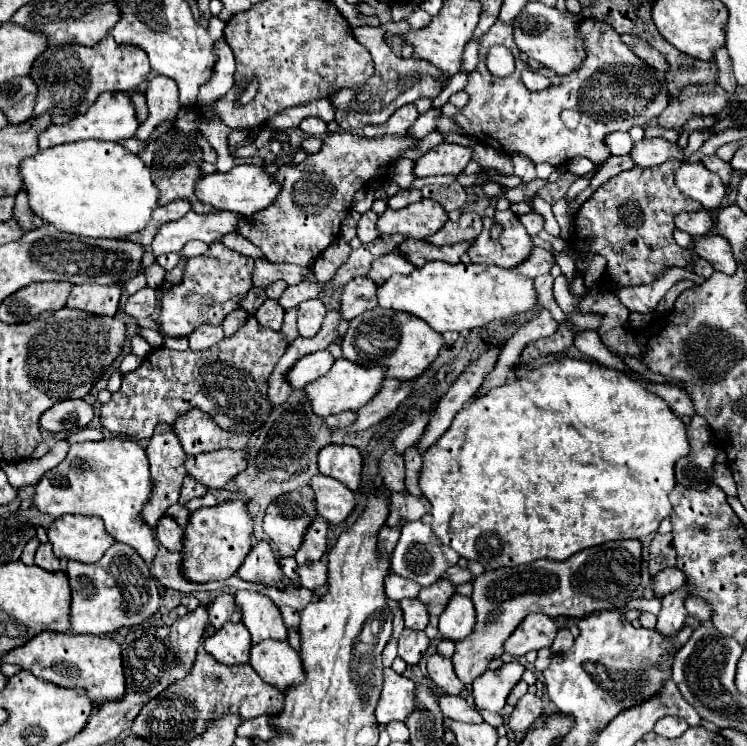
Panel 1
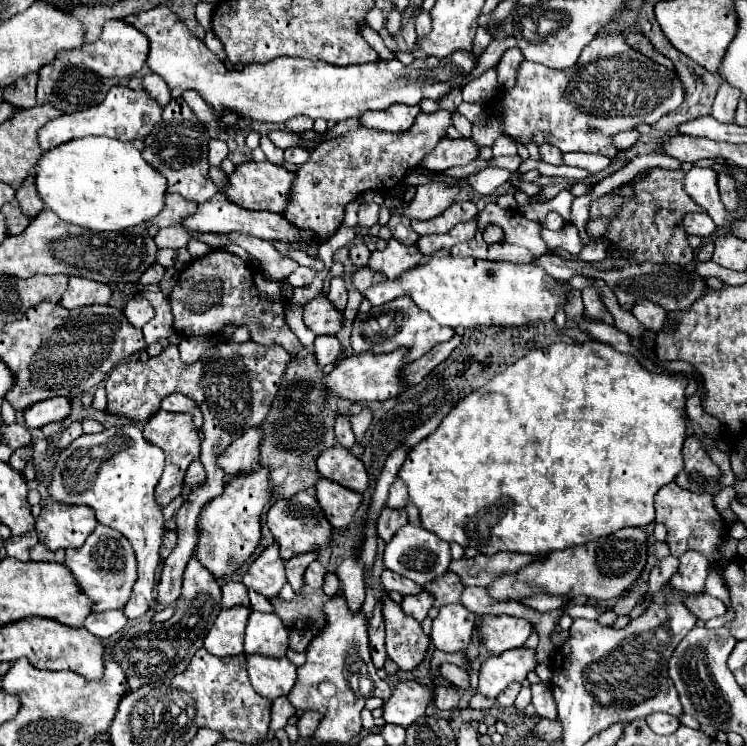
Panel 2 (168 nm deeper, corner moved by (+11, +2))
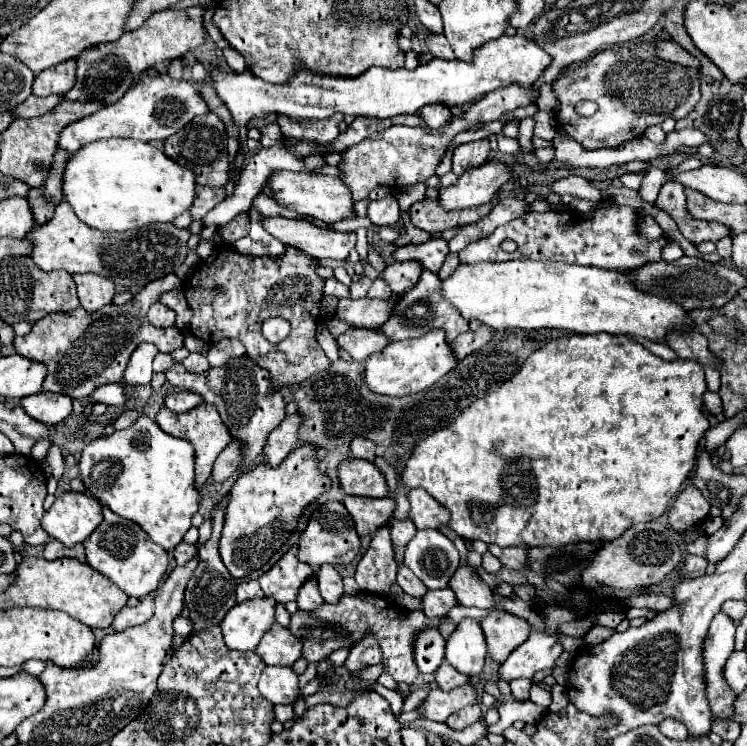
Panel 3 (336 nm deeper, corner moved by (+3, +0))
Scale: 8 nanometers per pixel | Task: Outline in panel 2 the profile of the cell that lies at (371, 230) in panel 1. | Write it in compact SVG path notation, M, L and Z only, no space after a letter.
M361 204L359 206L359 224L363 228L371 228L379 220L379 204Z

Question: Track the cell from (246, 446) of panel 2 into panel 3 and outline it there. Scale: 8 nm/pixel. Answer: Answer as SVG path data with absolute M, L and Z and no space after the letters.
M287 414L277 428L273 428L263 446L263 460L267 466L279 466L281 460L297 446L299 414Z

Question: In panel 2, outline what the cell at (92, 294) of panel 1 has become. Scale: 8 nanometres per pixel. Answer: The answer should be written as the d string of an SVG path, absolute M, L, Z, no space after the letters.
M71 278L67 292L61 300L65 308L81 308L91 304L107 304L111 300L111 288L99 282L89 282L87 278Z

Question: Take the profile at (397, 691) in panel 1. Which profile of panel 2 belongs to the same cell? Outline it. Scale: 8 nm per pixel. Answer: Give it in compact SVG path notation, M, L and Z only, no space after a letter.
M401 682L393 690L391 698L383 706L383 718L389 724L399 724L403 728L417 722L417 718L425 716L433 702L433 690L429 686L421 686L417 682Z

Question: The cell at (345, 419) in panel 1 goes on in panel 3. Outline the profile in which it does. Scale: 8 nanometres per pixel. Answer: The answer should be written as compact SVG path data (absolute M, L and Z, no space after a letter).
M355 436L351 442L351 456L363 458L363 460L373 460L375 458L375 444L369 438Z

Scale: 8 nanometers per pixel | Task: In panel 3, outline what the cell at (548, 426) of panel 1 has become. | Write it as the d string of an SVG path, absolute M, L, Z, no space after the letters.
M599 332L597 336L581 336L581 334L565 334L547 342L543 348L533 352L521 366L521 370L501 384L497 392L491 392L483 398L477 398L469 408L461 412L449 426L433 432L429 438L421 440L403 470L403 482L409 488L425 488L441 506L445 506L451 514L447 526L465 540L483 540L485 544L497 544L501 548L507 546L553 546L561 544L577 544L577 542L609 542L621 536L627 528L637 522L651 522L659 518L669 504L675 500L683 482L693 470L697 444L705 430L709 428L709 420L703 416L703 392L707 390L705 374L701 364L689 360L673 360L665 362L659 356L651 354L639 342L627 340L623 336L613 336Z

